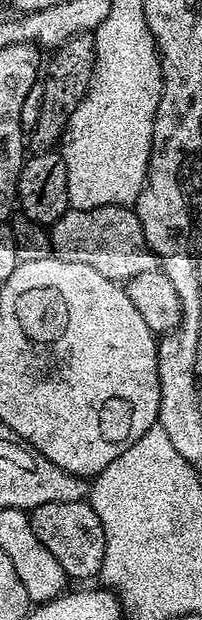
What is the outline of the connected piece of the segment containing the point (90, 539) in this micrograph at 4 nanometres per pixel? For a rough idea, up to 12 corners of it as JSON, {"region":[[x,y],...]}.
{"region":[[87,500],[30,509],[33,534],[72,581],[105,562],[105,526]]}

